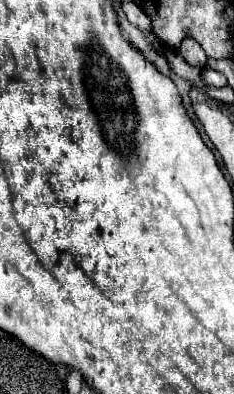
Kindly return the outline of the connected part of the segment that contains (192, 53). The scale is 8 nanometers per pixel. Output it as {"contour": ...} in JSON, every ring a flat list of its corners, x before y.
{"contour":[[191,38,183,40,183,44,179,46,179,50,177,50,177,52,185,58,185,62,187,62,189,66,205,68,205,64,207,64,207,56,205,56,203,48,201,48,195,40,191,40]]}

